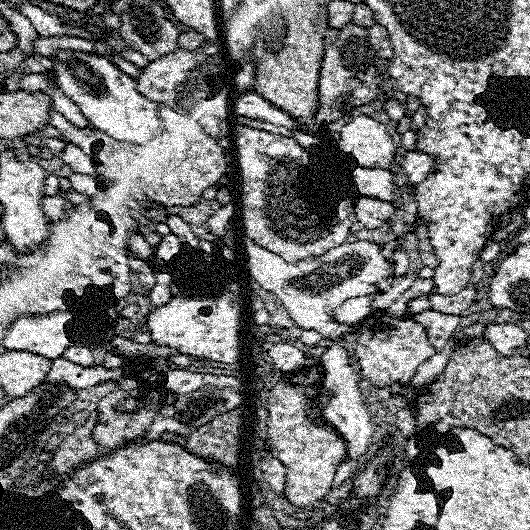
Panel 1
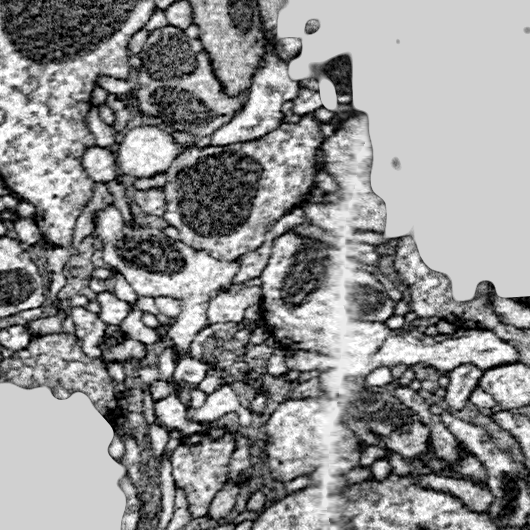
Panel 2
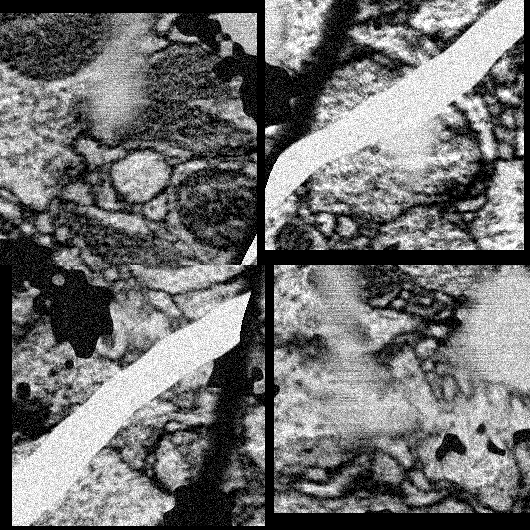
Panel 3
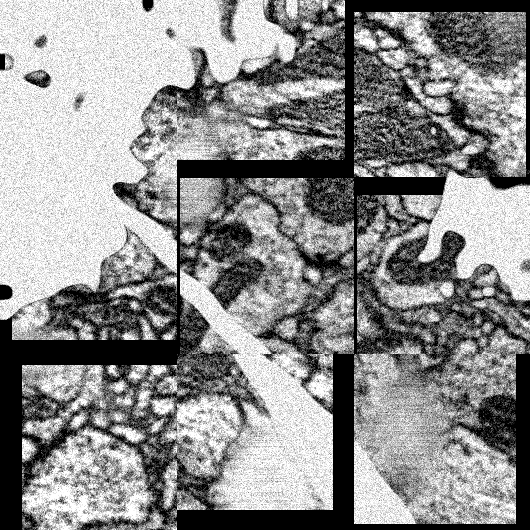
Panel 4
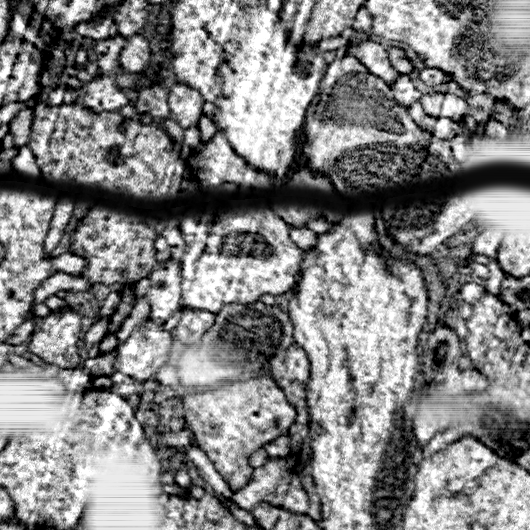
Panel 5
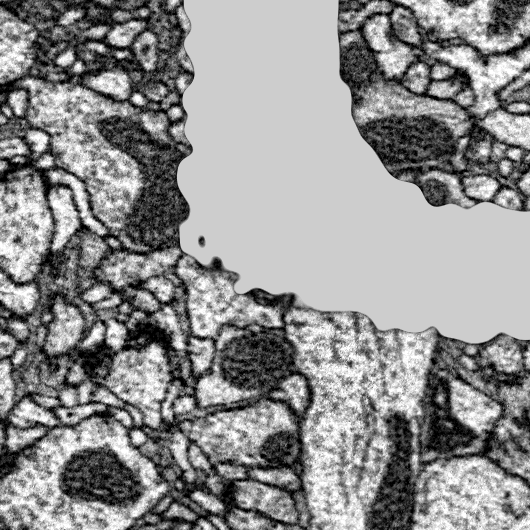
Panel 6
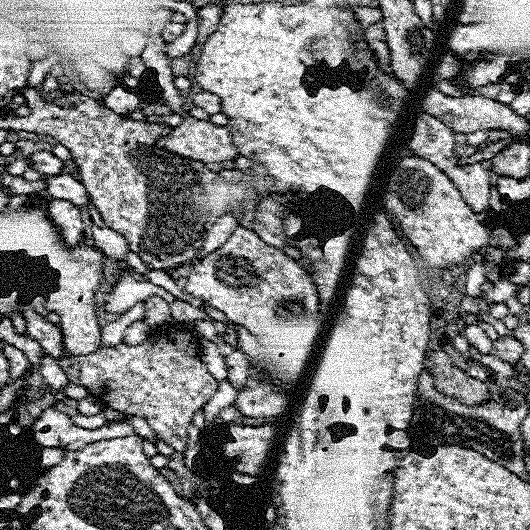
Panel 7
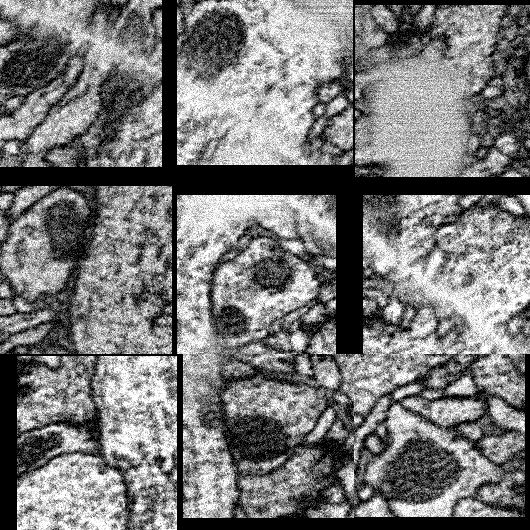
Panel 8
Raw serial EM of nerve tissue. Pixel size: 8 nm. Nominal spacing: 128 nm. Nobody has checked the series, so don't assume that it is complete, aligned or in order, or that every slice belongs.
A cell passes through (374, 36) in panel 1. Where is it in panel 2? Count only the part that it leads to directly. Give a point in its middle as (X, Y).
(136, 44)

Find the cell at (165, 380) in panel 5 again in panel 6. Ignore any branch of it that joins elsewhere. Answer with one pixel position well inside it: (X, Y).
(185, 405)

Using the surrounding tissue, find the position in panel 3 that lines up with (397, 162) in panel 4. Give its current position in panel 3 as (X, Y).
(142, 163)

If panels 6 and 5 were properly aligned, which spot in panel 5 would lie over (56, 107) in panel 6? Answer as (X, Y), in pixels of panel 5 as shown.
(56, 133)

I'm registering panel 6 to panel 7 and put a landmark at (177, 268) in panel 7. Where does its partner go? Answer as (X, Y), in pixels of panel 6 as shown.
(167, 256)

